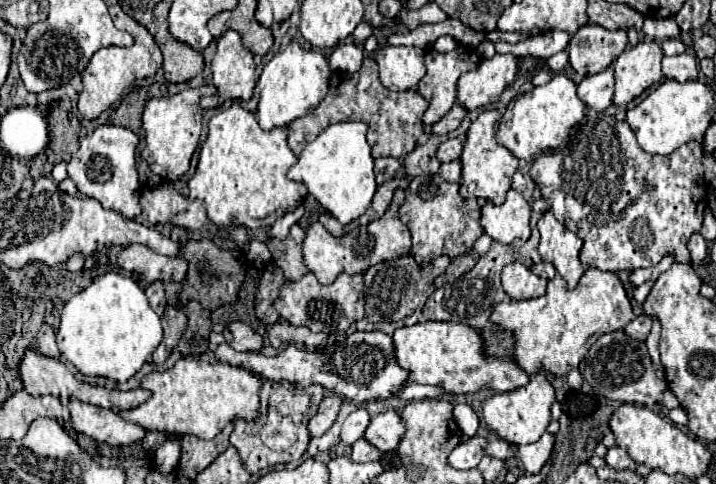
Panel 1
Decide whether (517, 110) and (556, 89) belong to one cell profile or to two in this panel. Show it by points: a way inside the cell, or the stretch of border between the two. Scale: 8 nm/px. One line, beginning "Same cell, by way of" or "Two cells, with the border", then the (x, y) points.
Same cell, by way of (538, 99)

